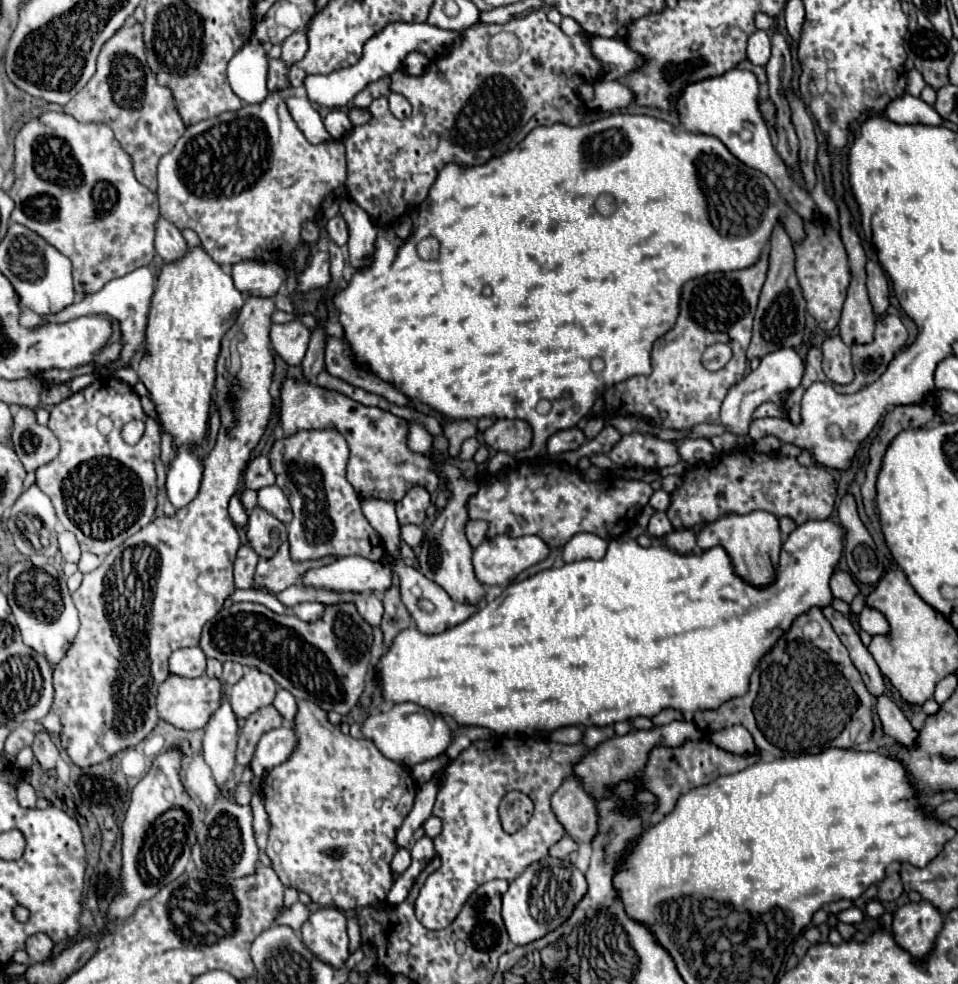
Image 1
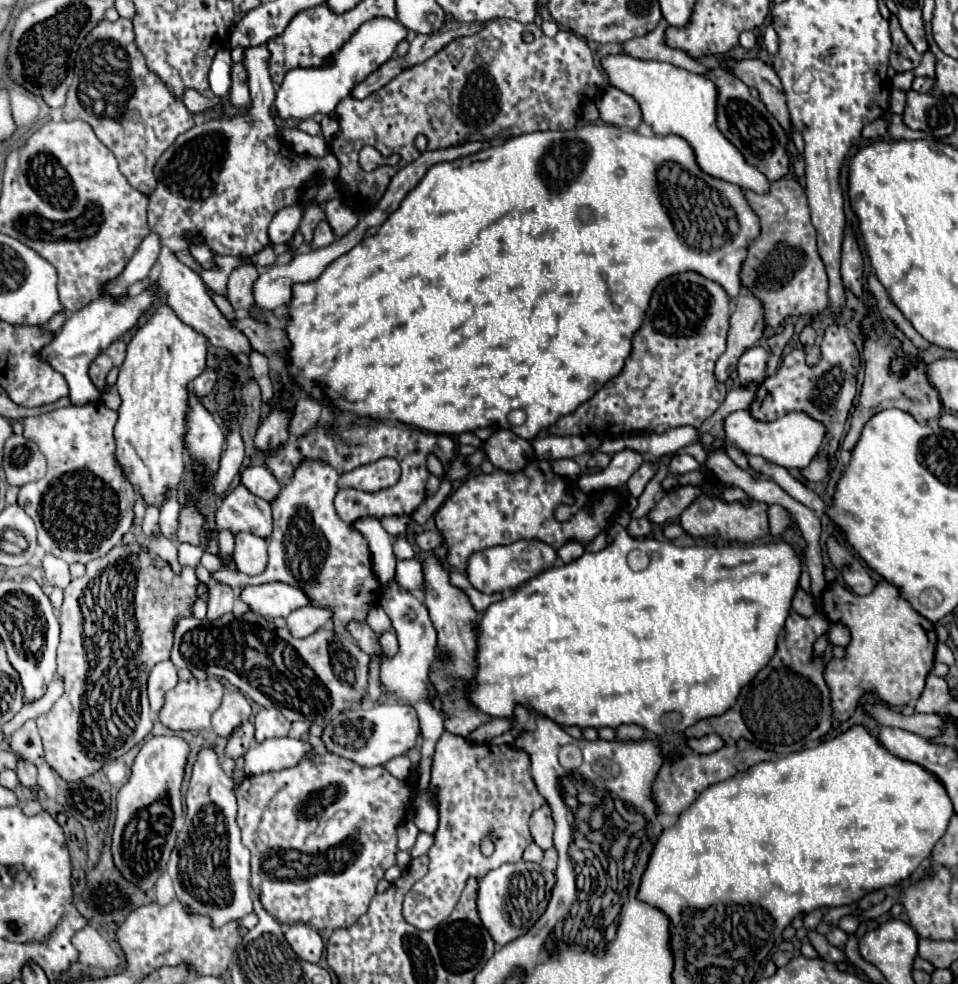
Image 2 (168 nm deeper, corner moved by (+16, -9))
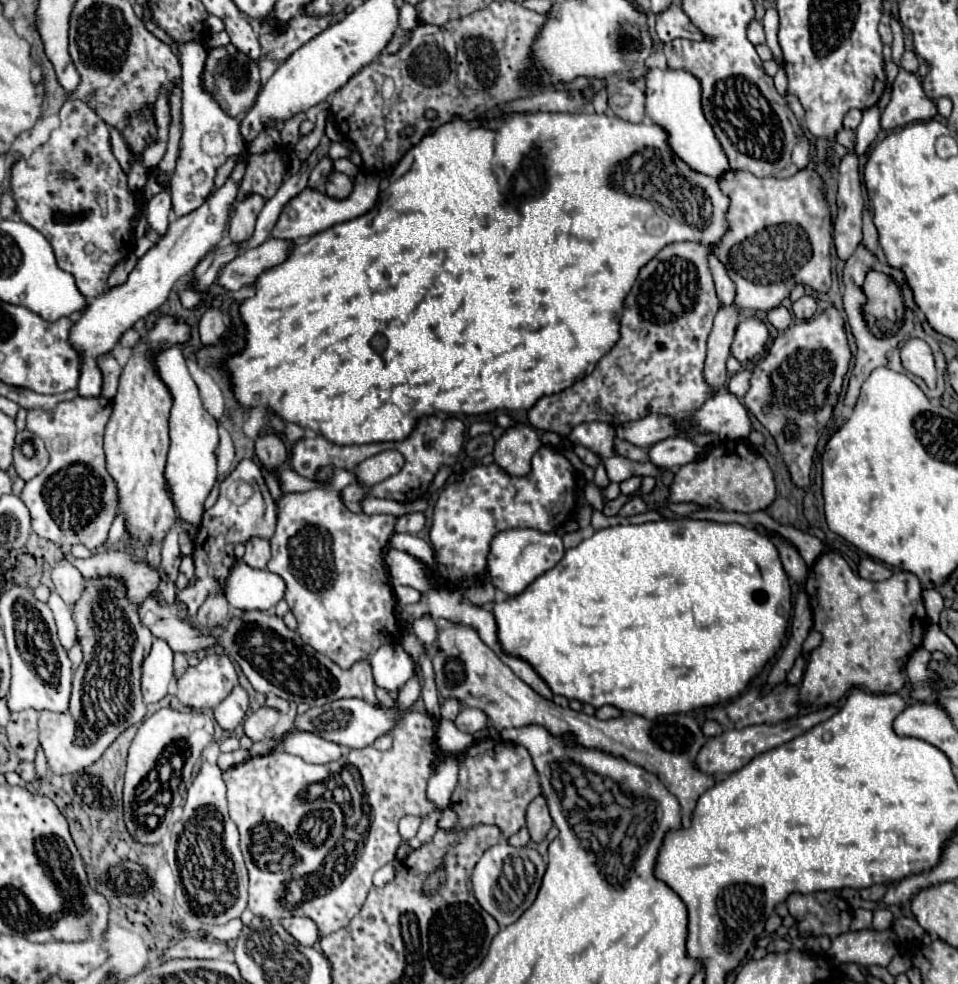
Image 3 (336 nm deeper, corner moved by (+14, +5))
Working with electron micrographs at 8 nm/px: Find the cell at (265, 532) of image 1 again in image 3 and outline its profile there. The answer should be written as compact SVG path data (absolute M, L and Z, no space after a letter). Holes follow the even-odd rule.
M252 538L246 542L246 554L242 558L250 568L264 570L270 560L270 544L262 538Z

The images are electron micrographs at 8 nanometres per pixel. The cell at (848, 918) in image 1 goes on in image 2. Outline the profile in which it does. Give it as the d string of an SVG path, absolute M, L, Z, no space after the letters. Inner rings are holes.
M834 927L828 932L826 938L833 946L842 948L848 939L848 935L840 928Z

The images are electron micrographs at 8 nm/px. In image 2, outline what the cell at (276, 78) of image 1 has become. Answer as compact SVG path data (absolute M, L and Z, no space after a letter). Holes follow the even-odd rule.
M234 64L232 68L232 88L230 88L230 102L238 108L250 104L248 92L248 74L244 72L244 64Z

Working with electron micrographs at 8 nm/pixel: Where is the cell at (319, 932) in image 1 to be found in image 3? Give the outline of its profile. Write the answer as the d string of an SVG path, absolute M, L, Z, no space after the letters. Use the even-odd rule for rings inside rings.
M298 916L284 918L282 926L302 946L314 946L318 942L318 938L320 938L318 936L318 928L314 926L314 922L310 918L298 918Z

